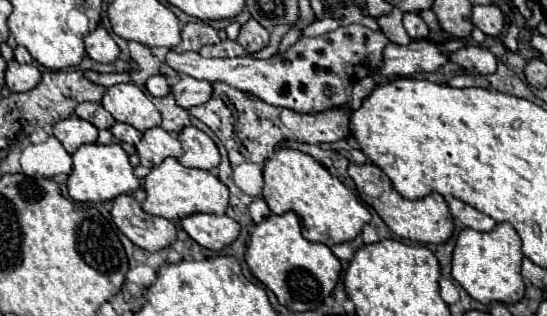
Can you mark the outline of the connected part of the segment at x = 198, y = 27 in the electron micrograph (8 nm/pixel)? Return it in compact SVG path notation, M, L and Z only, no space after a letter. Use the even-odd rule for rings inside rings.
M188 22L182 26L182 42L174 50L176 52L200 50L200 46L216 42L220 42L220 38L212 26L208 26L206 22Z

